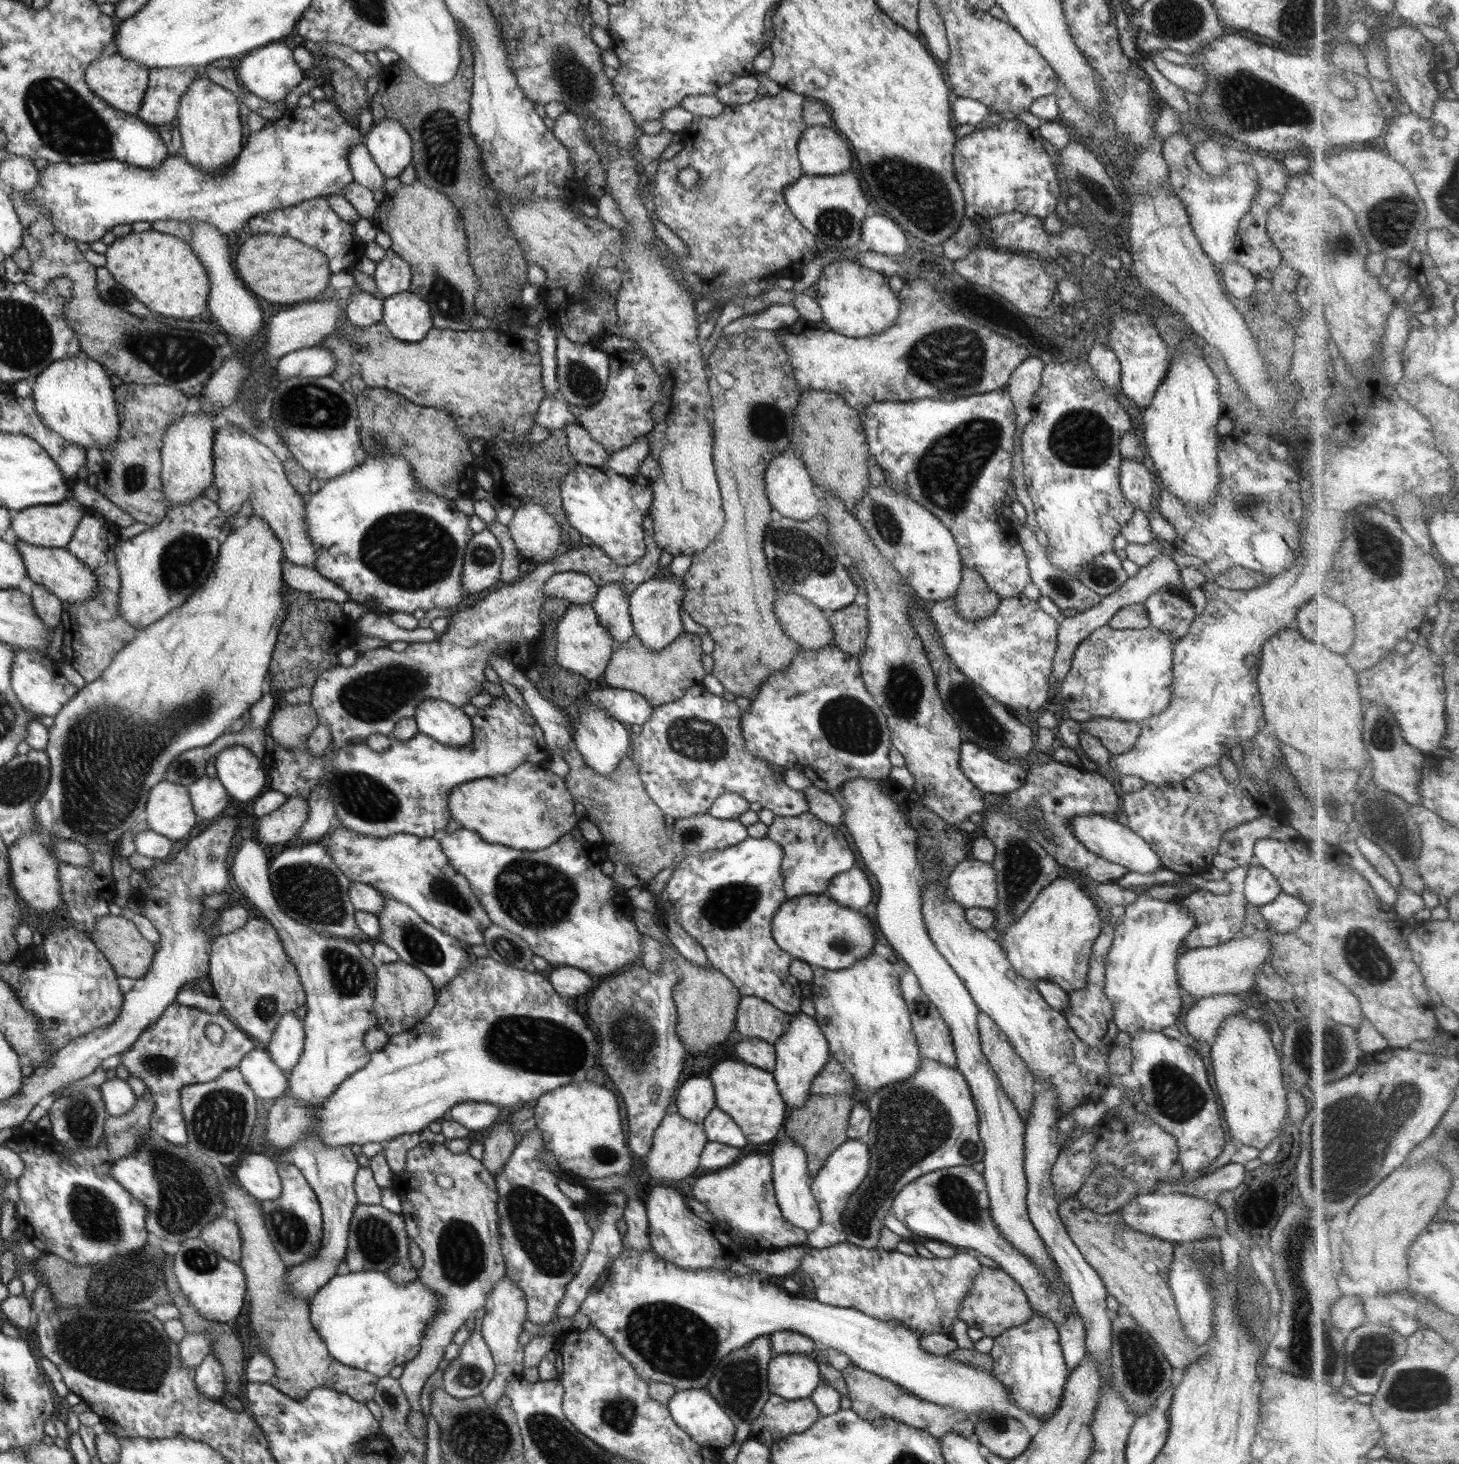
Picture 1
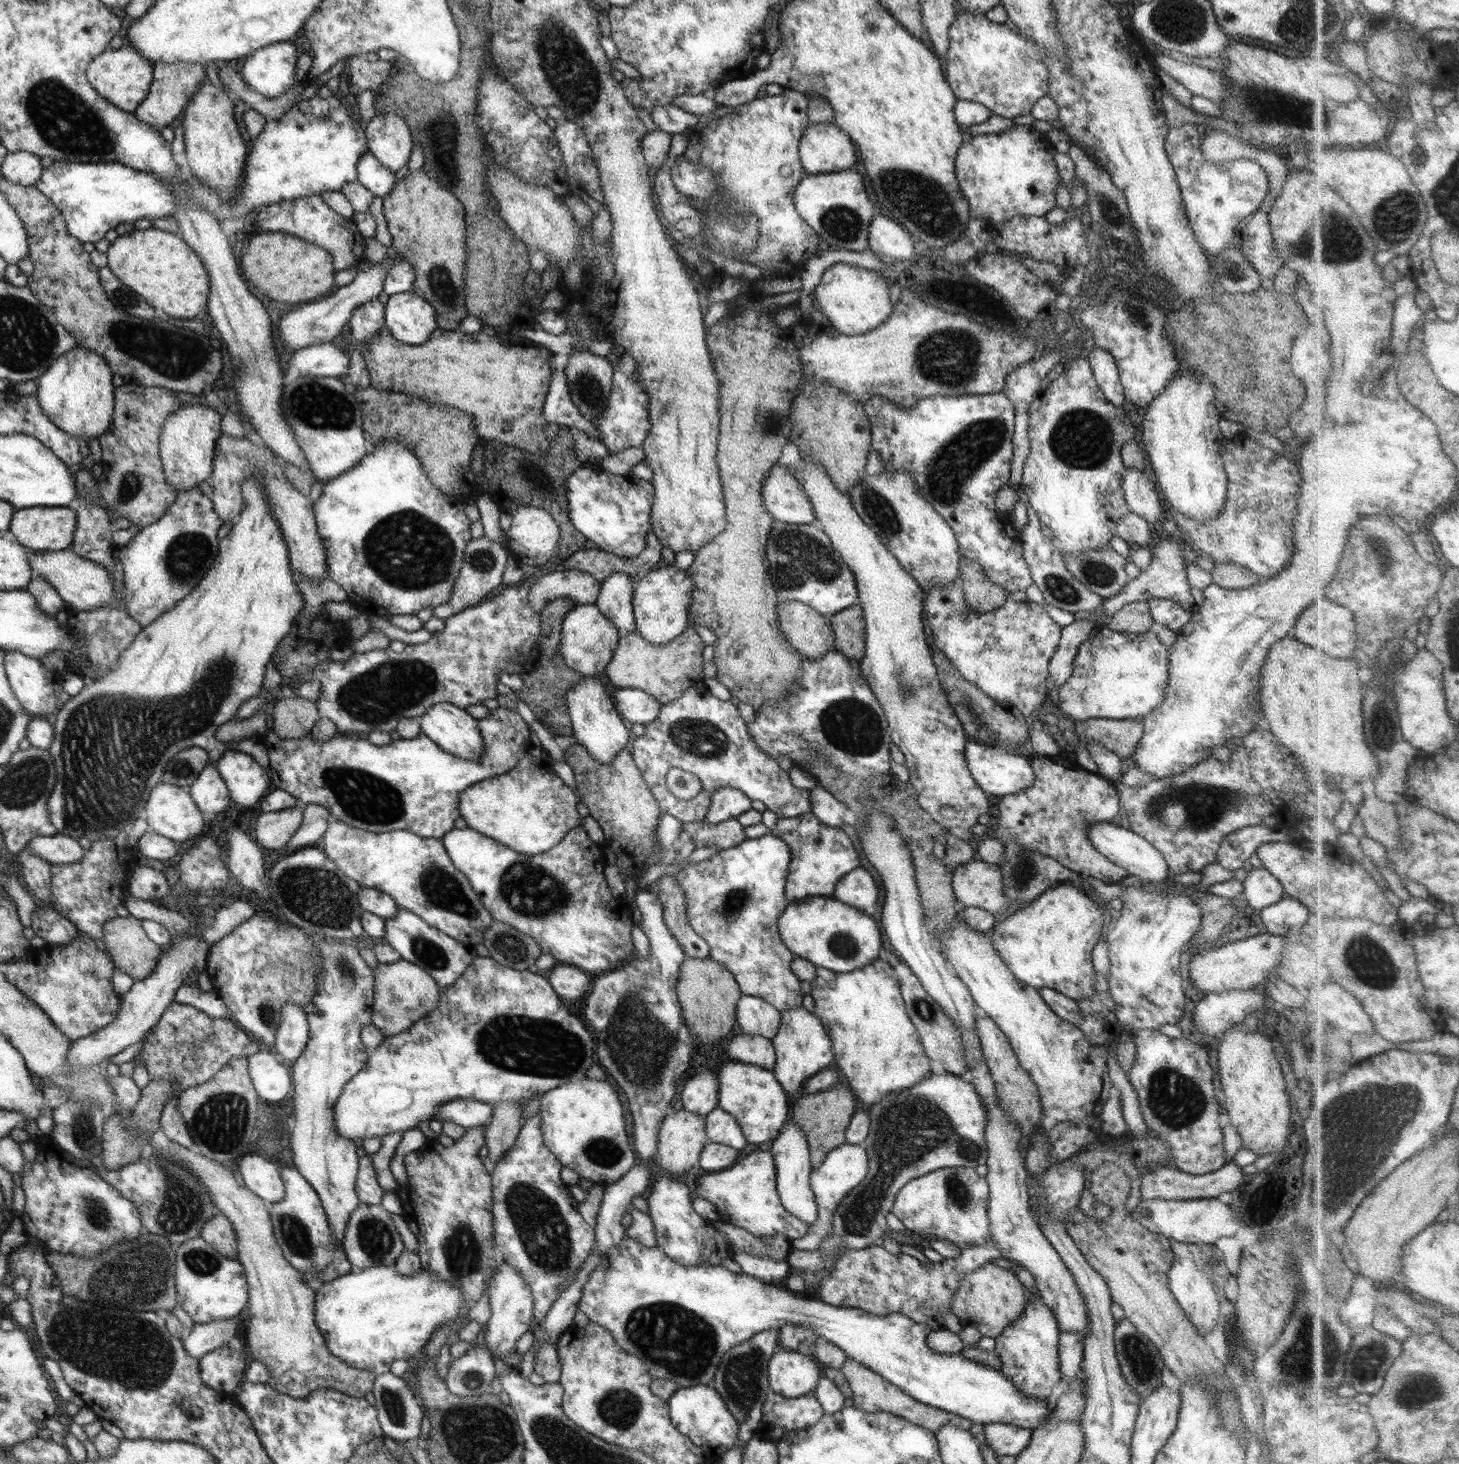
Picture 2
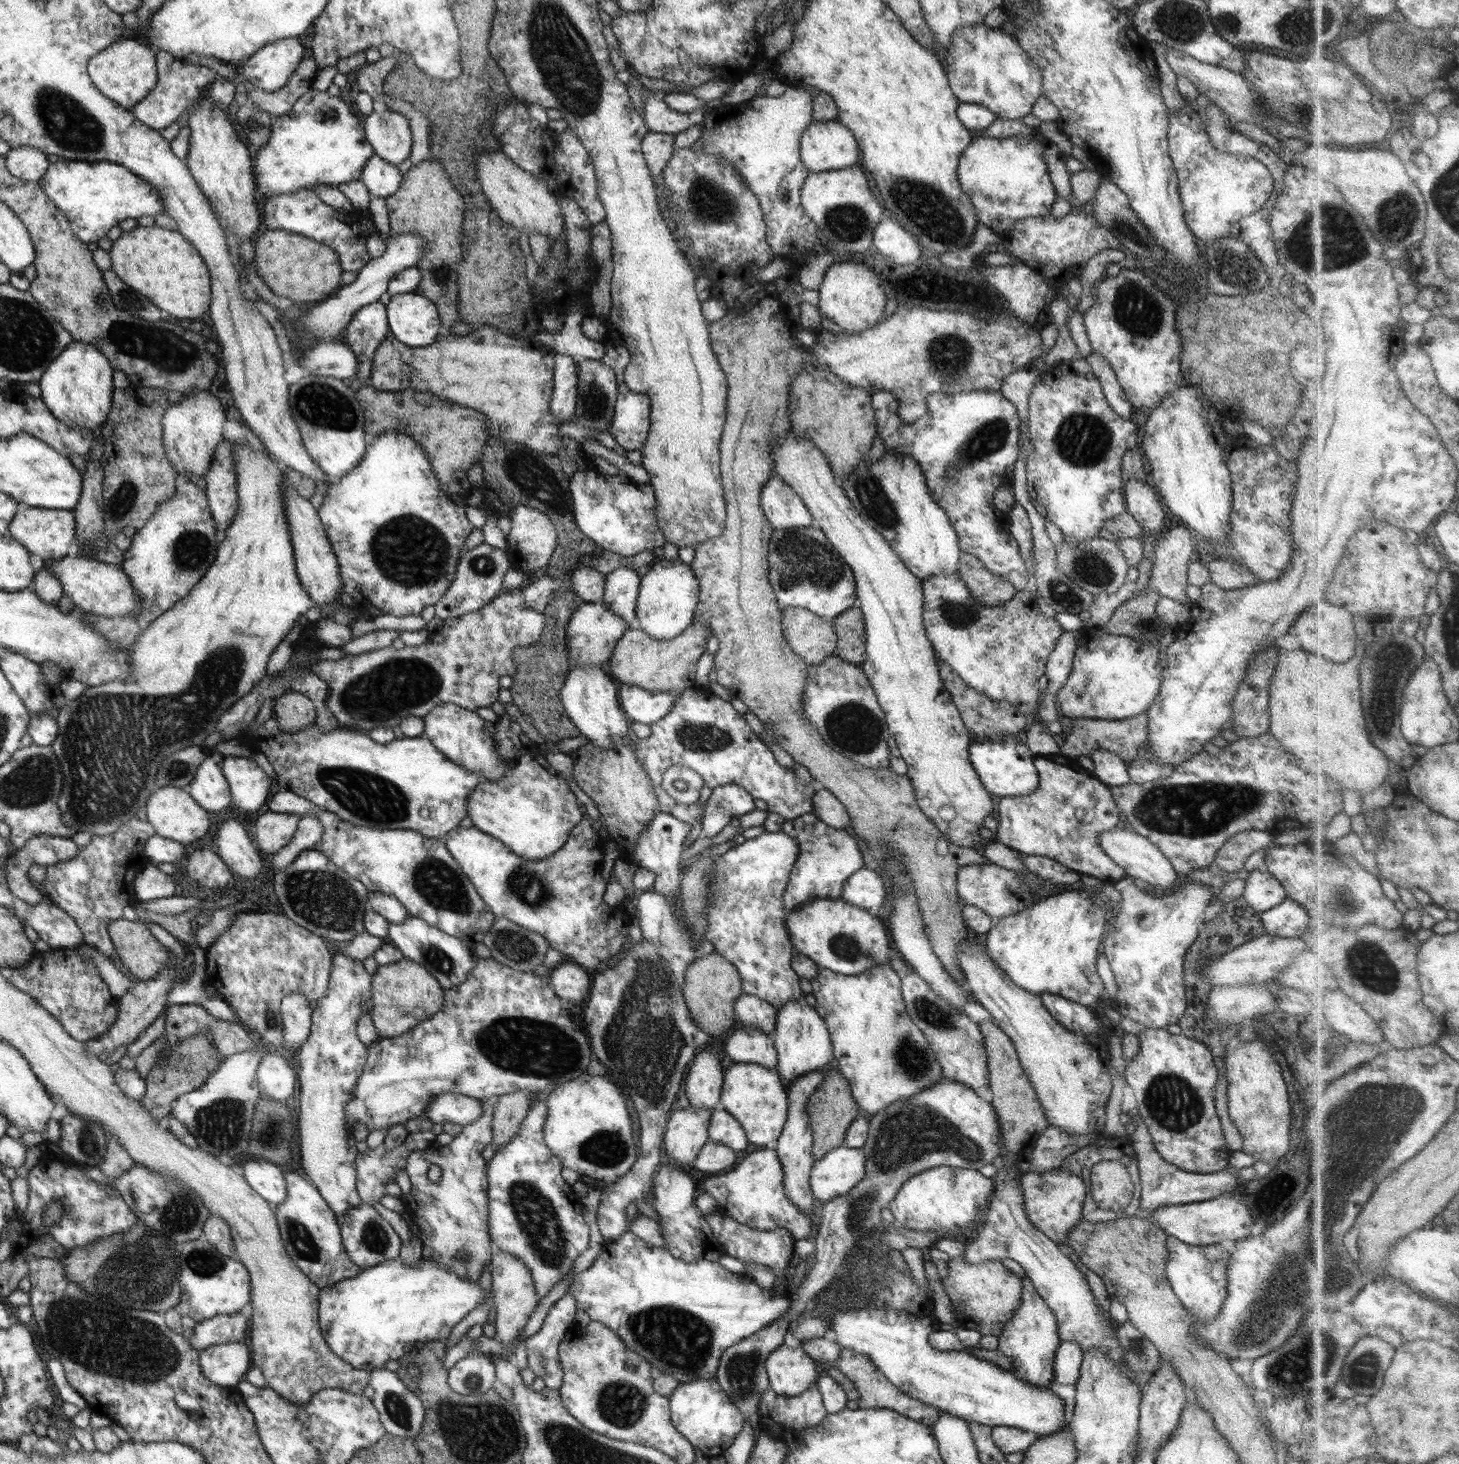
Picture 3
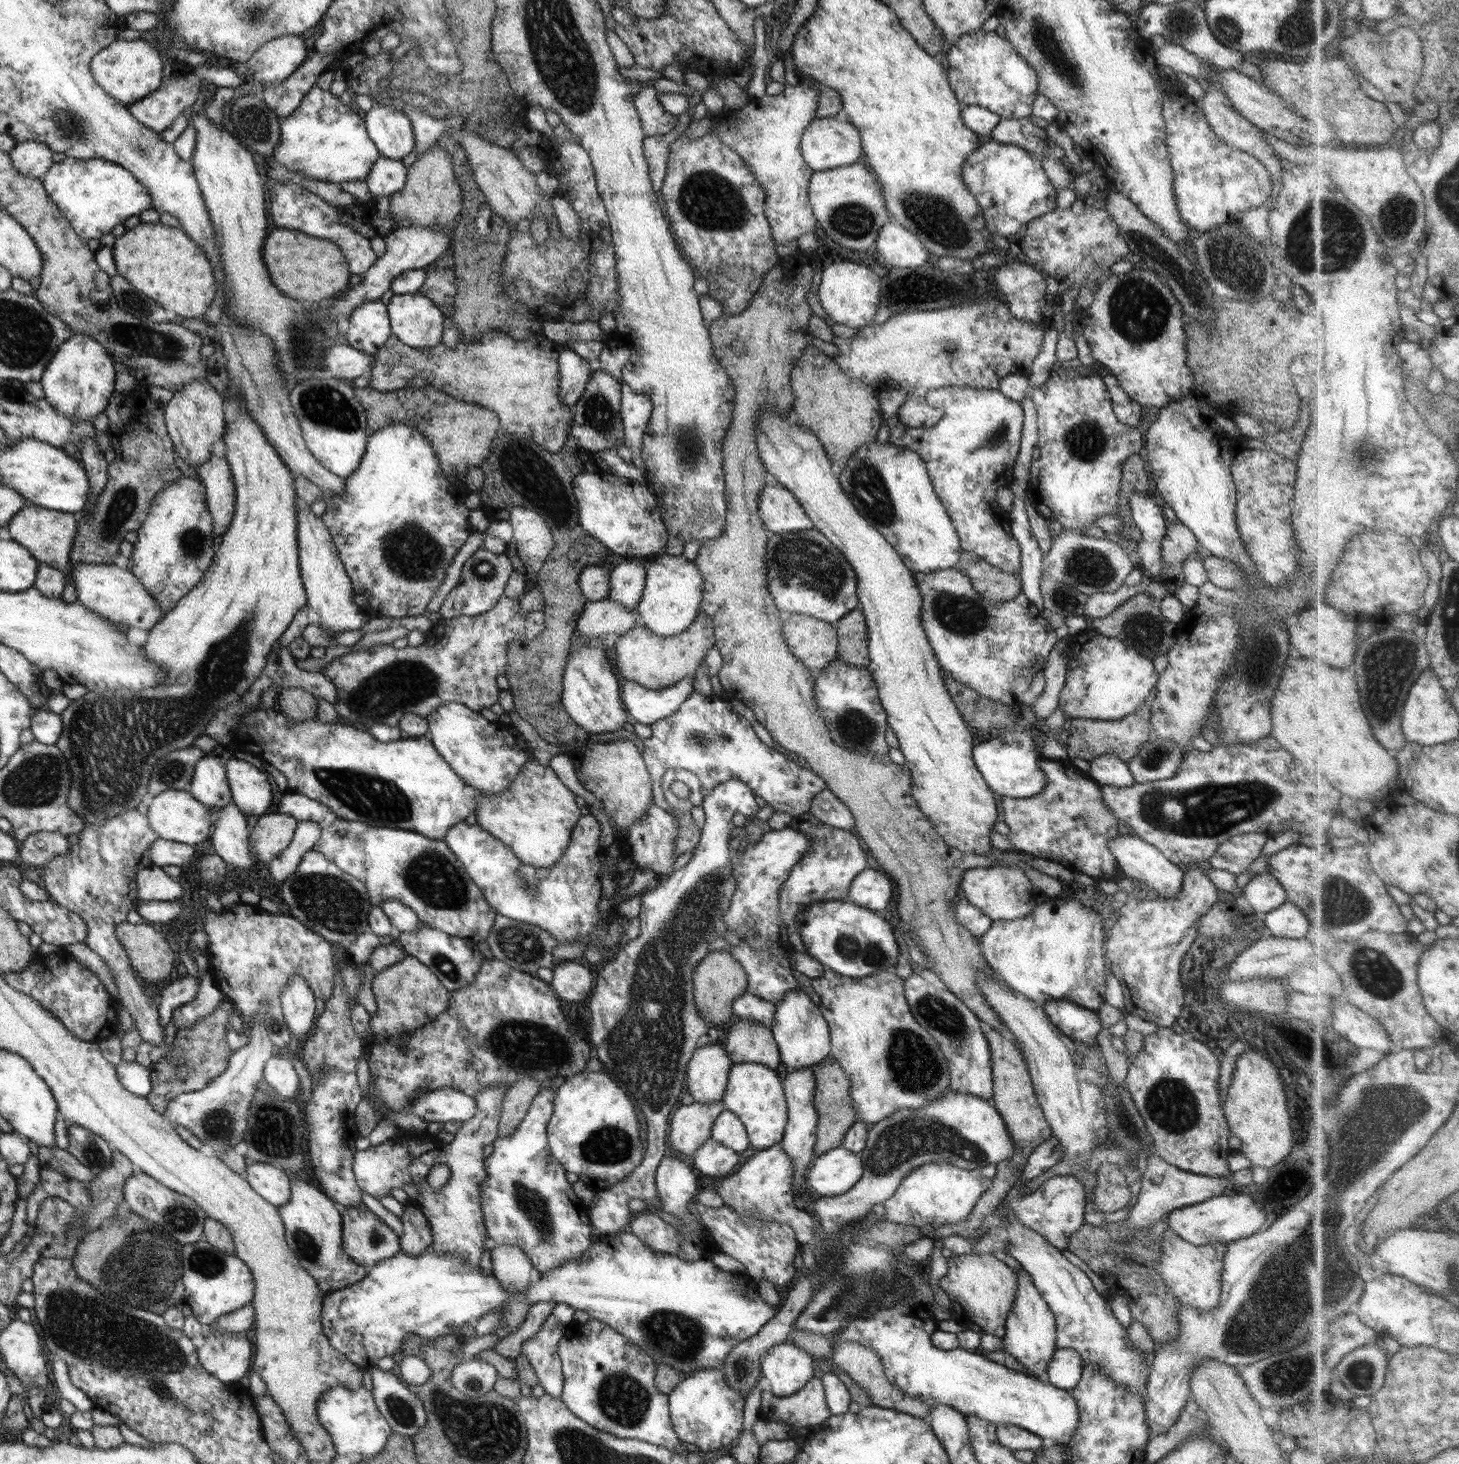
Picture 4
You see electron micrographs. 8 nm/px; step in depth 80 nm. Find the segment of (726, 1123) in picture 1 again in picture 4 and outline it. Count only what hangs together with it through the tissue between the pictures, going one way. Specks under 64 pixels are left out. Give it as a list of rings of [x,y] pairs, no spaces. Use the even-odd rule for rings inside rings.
[[[724,1109],[718,1113],[711,1128],[711,1139],[736,1152],[744,1152],[751,1146],[743,1122],[733,1112]]]

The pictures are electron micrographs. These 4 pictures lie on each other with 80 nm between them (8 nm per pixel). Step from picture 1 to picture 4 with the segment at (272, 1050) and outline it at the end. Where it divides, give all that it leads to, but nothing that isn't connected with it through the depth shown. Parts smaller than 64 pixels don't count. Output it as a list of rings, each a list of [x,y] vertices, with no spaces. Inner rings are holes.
[[[295,974],[281,994],[280,1004],[284,1009],[284,1017],[290,1033],[302,1039],[310,1032],[316,1014],[316,1000],[309,984]]]

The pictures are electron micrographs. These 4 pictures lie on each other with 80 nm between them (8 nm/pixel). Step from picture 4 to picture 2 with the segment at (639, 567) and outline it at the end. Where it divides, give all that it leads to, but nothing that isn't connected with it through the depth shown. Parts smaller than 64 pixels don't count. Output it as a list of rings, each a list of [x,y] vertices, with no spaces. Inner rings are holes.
[[[614,573],[602,582],[595,602],[600,613],[618,629],[620,636],[630,634],[636,628],[632,611],[633,592],[632,577],[624,573]]]

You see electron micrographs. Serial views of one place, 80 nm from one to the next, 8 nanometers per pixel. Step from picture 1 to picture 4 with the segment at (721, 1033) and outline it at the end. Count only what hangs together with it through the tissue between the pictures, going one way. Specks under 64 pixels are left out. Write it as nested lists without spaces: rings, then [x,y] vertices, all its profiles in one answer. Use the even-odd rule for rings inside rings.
[[[727,950],[709,952],[694,969],[691,991],[695,1007],[710,1027],[721,1030],[723,1023],[732,1018],[733,1000],[746,993],[747,984],[746,971]]]

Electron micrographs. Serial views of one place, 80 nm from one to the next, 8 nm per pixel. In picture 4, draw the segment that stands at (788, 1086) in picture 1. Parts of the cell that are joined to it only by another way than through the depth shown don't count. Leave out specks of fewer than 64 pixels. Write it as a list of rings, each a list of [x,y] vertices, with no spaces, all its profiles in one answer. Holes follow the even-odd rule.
[[[800,989],[791,990],[780,1004],[775,1005],[775,1019],[771,1030],[780,1051],[782,1073],[811,1069],[830,1058],[831,1040],[828,1022],[819,1011],[819,1005],[813,1003]]]

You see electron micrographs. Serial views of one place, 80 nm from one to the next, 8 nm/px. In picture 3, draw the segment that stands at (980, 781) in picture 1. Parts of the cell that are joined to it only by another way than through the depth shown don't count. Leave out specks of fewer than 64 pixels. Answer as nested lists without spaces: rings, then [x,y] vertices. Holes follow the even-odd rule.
[[[1024,735],[982,740],[984,744],[978,744],[978,742],[980,740],[973,740],[969,744],[969,759],[983,787],[990,794],[1000,797],[1026,796],[1038,788],[1039,776],[1033,763],[1036,756],[1026,746]]]

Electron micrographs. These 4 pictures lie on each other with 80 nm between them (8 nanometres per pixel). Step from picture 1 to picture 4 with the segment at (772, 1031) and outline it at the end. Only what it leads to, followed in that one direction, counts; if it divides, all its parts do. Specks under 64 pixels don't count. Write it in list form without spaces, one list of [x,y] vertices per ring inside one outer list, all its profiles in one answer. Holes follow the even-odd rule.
[[[746,992],[733,1000],[733,1013],[740,1019],[754,1020],[771,1029],[775,1019],[775,1004]]]

